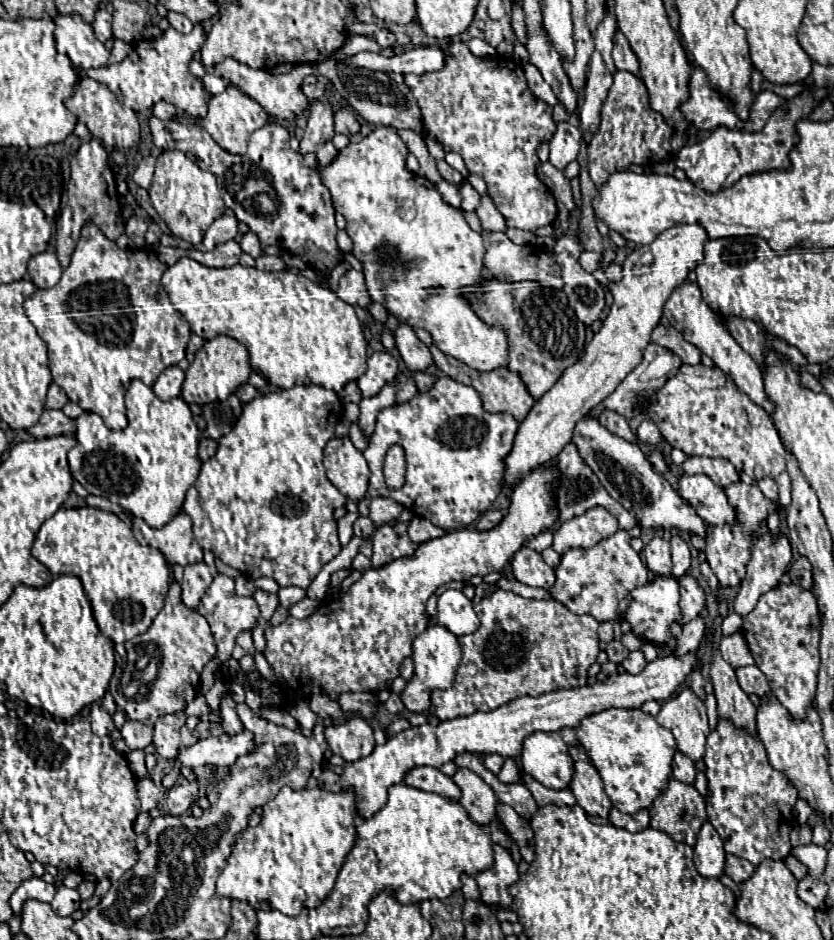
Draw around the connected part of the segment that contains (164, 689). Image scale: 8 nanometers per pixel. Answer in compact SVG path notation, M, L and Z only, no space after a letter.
M173 582L169 586L165 606L157 614L157 618L153 620L149 630L145 634L139 634L133 640L127 640L127 642L115 646L117 664L115 664L115 672L111 676L111 682L109 682L109 692L113 694L117 706L121 710L125 710L131 720L139 720L139 722L153 726L157 722L157 718L161 718L165 714L183 712L188 701L193 700L198 695L201 670L213 658L213 654L215 654L215 642L213 642L213 634L211 634L207 620L201 614L197 614L197 610L191 610L183 604L181 584Z

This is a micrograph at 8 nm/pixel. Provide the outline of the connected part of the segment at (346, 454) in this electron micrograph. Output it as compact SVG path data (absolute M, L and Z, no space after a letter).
M333 438L325 448L323 464L331 484L349 500L359 502L369 488L369 468L363 454L349 442L349 438Z

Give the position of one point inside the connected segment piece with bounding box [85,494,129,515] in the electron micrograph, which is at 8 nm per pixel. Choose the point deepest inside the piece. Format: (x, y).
(99, 502)

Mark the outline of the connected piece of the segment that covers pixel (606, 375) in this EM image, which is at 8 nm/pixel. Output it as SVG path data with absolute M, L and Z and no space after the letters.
M679 224L627 256L623 262L623 278L617 284L609 284L613 304L601 330L585 348L583 358L561 374L555 386L535 402L527 418L519 424L513 450L509 458L505 458L505 484L515 484L531 470L551 462L563 446L571 442L575 424L589 414L593 406L601 404L641 362L641 354L649 344L653 328L661 320L665 302L671 292L687 280L689 272L703 262L703 246L707 240L709 236L699 224Z

